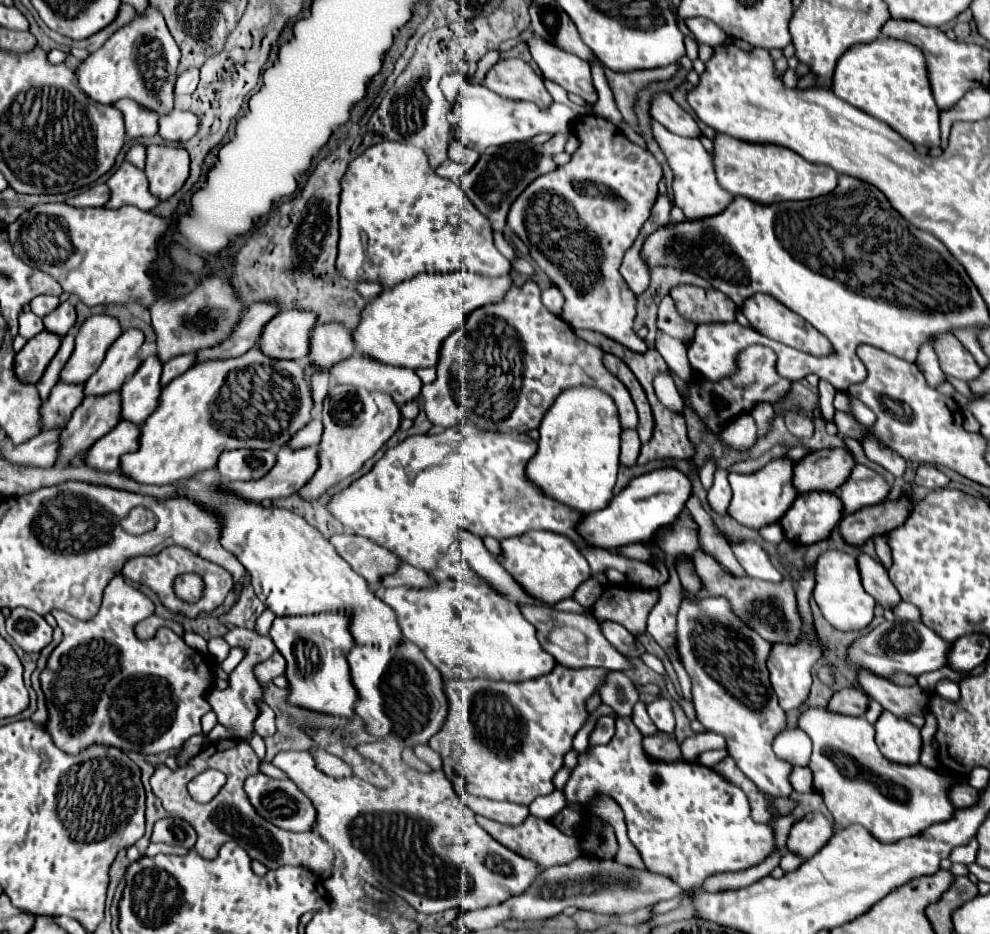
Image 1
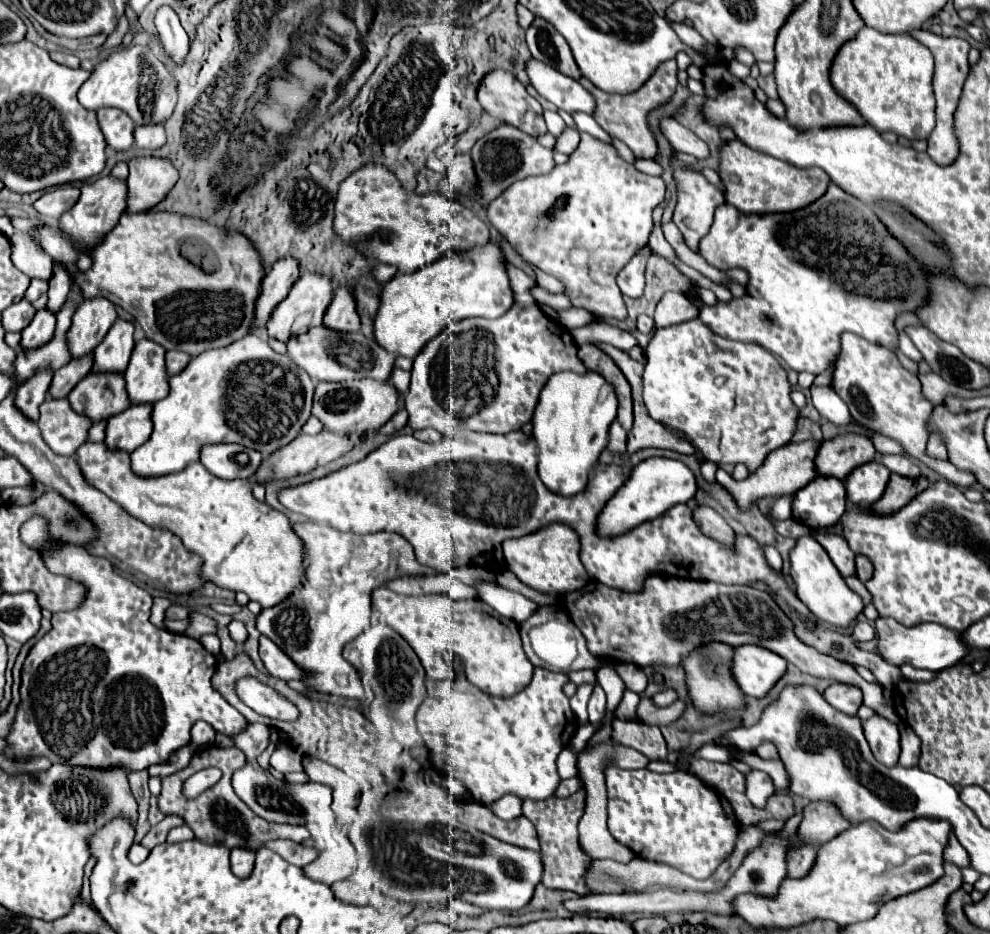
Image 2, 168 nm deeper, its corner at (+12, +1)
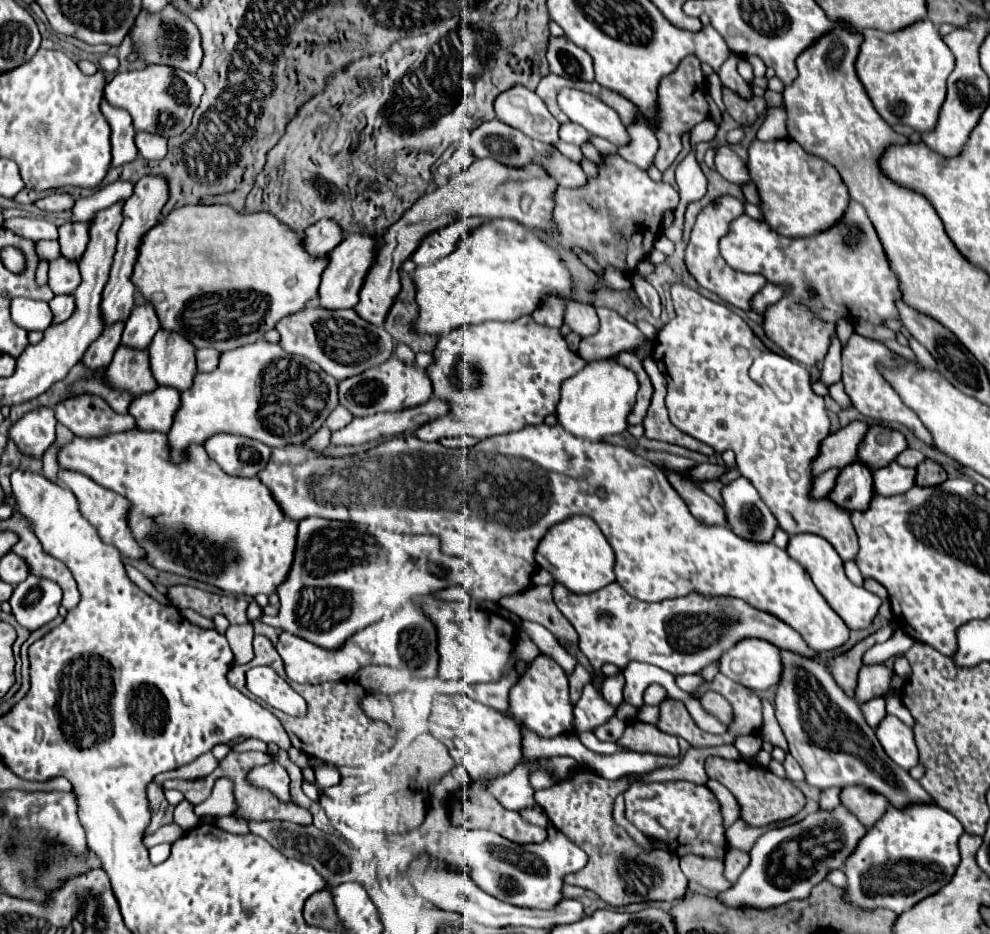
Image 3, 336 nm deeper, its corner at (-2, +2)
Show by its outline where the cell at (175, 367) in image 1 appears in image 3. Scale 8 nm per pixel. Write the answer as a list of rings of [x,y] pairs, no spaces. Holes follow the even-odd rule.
[[[197,349],[195,357],[197,357],[197,371],[213,371],[219,363],[219,353],[211,349]]]

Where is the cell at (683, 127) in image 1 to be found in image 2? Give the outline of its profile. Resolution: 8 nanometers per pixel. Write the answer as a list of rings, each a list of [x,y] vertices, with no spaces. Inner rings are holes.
[[[671,118],[663,120],[661,122],[661,130],[663,130],[663,134],[667,136],[667,140],[673,144],[673,148],[677,152],[691,154],[697,160],[709,158],[709,154],[711,154],[709,146],[701,138],[697,138],[691,130],[687,130],[685,126],[681,126],[677,120],[671,120]]]

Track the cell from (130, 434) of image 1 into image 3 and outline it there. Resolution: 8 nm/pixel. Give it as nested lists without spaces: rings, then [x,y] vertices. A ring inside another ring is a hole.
[[[157,387],[151,395],[133,399],[129,405],[129,415],[135,419],[135,425],[141,431],[167,433],[177,407],[179,391],[171,391],[171,387]]]

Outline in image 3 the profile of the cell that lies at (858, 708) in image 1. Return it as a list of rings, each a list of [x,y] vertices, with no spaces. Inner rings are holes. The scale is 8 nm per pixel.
[[[863,665],[859,671],[859,683],[855,689],[855,699],[857,703],[867,703],[875,697],[883,697],[891,691],[889,687],[889,679],[891,679],[893,671],[887,669],[885,665]]]

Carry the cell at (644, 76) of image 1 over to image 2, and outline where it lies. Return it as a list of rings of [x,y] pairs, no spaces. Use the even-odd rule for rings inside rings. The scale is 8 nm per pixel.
[[[667,60],[663,62],[655,74],[633,94],[627,94],[627,96],[619,96],[619,94],[607,94],[607,92],[601,92],[597,90],[589,80],[585,78],[579,78],[579,84],[589,90],[595,100],[597,100],[597,110],[595,110],[595,120],[597,124],[611,136],[611,138],[617,138],[621,142],[625,142],[631,152],[635,154],[635,158],[645,158],[645,160],[653,160],[655,154],[657,154],[657,144],[655,144],[655,136],[653,132],[649,130],[649,122],[647,122],[647,116],[651,110],[667,104],[673,94],[675,94],[675,88],[677,88],[677,64],[675,60]]]

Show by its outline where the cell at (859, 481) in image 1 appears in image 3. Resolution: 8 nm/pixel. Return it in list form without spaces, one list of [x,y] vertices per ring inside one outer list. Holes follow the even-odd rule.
[[[897,461],[873,471],[875,495],[899,495],[915,485],[915,469],[901,467]]]

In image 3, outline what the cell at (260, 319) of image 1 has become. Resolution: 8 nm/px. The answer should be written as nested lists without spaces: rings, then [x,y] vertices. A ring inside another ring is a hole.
[[[327,221],[315,223],[315,227],[307,229],[303,237],[303,245],[309,251],[309,255],[317,255],[317,257],[327,255],[339,243],[341,243],[339,229]]]

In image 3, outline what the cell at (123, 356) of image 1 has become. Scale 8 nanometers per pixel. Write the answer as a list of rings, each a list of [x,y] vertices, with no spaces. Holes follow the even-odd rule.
[[[151,305],[135,307],[131,311],[131,317],[125,323],[121,345],[131,349],[147,349],[153,335],[159,331],[159,321]]]

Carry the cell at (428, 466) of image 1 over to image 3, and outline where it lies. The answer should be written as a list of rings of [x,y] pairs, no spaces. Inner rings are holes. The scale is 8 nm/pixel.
[[[545,423],[529,425],[507,435],[487,437],[471,449],[445,449],[439,443],[421,441],[415,435],[393,437],[389,439],[389,449],[387,445],[381,447],[377,447],[377,461],[361,461],[359,455],[325,459],[301,445],[273,449],[259,479],[269,487],[283,513],[293,521],[323,517],[375,525],[395,533],[425,533],[439,537],[445,555],[463,557],[473,571],[477,571],[477,585],[468,591],[473,599],[499,601],[503,595],[527,589],[537,567],[533,549],[547,529],[573,515],[589,515],[613,547],[617,583],[639,601],[655,603],[683,597],[691,591],[703,595],[731,595],[747,599],[753,607],[775,613],[775,617],[797,629],[807,645],[817,651],[829,653],[847,643],[849,627],[827,601],[821,599],[817,587],[799,563],[771,541],[749,541],[729,527],[707,527],[699,523],[667,481],[665,471],[625,447],[615,447],[603,441],[587,443],[567,435],[563,427],[549,427]]]

